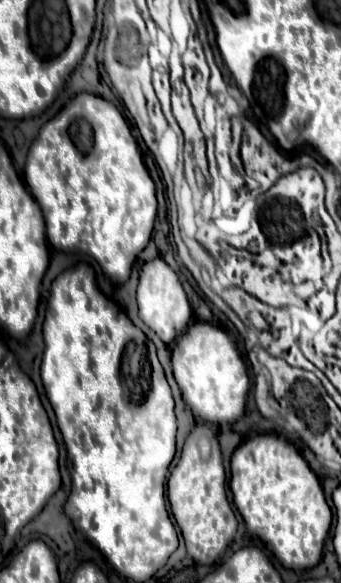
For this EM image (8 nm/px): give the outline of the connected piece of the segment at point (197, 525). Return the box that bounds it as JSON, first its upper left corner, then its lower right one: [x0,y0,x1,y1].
[168,424,236,566]

